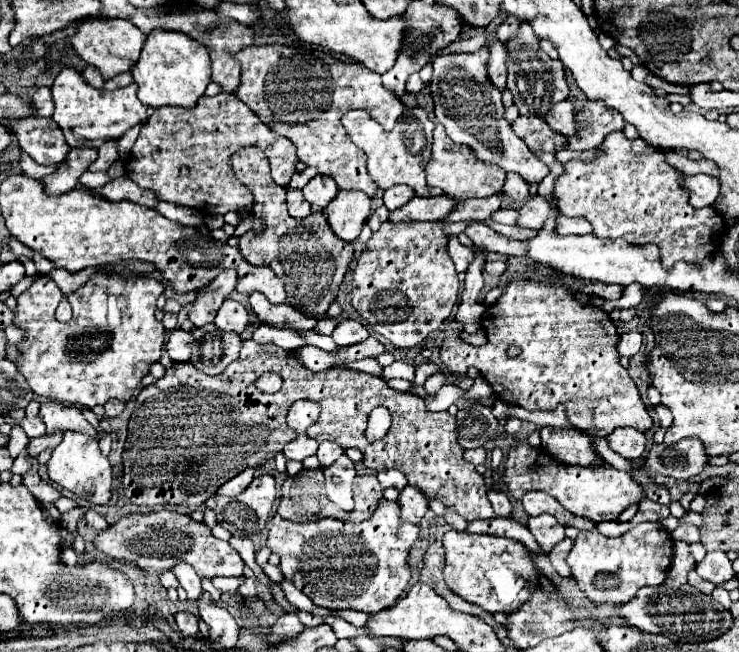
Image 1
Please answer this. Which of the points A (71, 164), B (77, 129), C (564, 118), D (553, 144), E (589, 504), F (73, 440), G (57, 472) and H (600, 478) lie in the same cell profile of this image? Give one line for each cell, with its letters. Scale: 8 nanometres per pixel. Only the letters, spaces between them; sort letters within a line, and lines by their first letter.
A
B
C
D
E H
F G

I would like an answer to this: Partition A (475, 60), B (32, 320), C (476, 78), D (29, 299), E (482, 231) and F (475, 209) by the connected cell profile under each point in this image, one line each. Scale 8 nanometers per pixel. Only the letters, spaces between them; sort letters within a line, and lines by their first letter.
A C
B D
E
F

